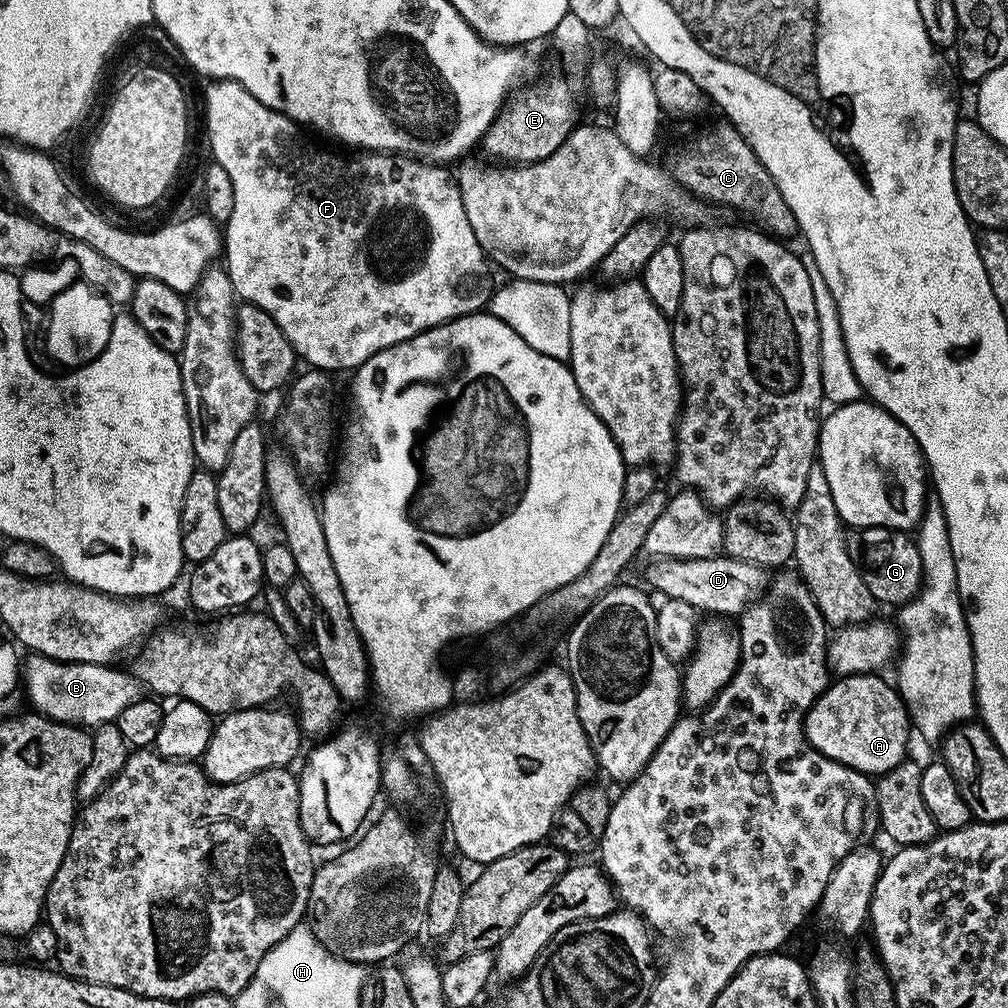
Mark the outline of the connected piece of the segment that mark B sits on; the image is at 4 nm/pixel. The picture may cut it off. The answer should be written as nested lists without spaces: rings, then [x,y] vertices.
[[[29,655],[22,664],[22,688],[28,691],[32,704],[37,713],[48,717],[49,720],[58,720],[61,724],[77,726],[99,726],[111,724],[134,702],[142,699],[142,685],[131,671],[119,672],[119,667],[107,664],[64,664],[60,660],[51,660],[49,656]]]

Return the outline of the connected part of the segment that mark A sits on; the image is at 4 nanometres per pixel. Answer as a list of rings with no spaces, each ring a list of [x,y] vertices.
[[[877,673],[839,677],[817,696],[804,716],[804,736],[812,748],[867,776],[892,772],[908,753],[911,717],[899,691]]]

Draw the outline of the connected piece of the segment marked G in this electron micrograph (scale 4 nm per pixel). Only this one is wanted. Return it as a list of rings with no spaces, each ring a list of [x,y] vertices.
[[[865,528],[862,533],[864,552],[859,565],[864,573],[866,590],[870,590],[880,606],[909,604],[919,594],[920,585],[924,582],[922,558],[918,558],[915,539],[907,531],[898,528]]]

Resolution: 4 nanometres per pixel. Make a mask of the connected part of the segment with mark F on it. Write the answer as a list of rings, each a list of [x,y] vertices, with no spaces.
[[[212,80],[209,85],[204,92],[204,112],[208,115],[211,159],[220,164],[226,174],[230,174],[230,182],[234,186],[234,214],[230,214],[228,223],[222,228],[222,260],[228,269],[232,291],[243,303],[266,310],[266,314],[270,314],[270,318],[278,322],[282,334],[286,334],[297,357],[303,363],[305,360],[305,365],[329,374],[337,374],[343,368],[355,370],[374,354],[406,342],[428,328],[445,324],[447,320],[473,315],[489,303],[489,297],[494,291],[494,283],[488,277],[490,264],[470,226],[470,218],[466,218],[466,206],[462,202],[457,177],[453,173],[451,176],[447,167],[390,152],[360,150],[355,154],[348,154],[352,156],[335,156],[332,152],[323,152],[307,136],[309,133],[301,125],[291,120],[285,112],[262,106],[262,102],[258,102],[258,98],[254,98],[254,94],[250,94],[250,90],[246,90],[238,82]]]

